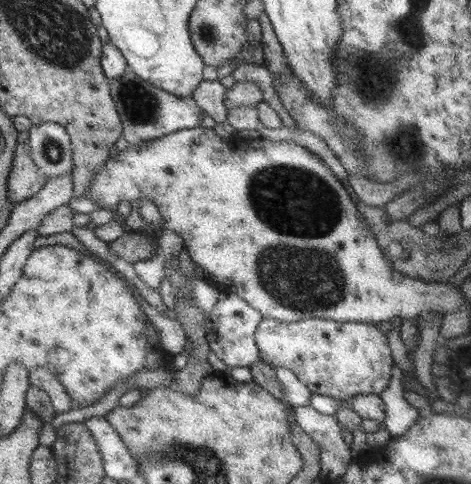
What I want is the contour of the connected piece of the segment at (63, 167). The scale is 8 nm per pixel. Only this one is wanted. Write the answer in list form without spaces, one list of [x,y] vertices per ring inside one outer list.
[[[48,122],[32,126],[28,144],[39,173],[52,180],[70,173],[73,168],[73,147],[71,138],[60,124]]]

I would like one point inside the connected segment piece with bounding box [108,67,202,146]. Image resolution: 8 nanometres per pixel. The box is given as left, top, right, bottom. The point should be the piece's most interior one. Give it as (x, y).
(147, 112)

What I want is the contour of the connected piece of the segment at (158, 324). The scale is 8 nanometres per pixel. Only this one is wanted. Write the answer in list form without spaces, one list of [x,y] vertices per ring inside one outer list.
[[[138,291],[133,292],[134,299],[140,305],[140,309],[147,315],[153,324],[159,338],[159,346],[166,352],[180,354],[185,351],[187,334],[178,318],[170,318],[152,307]]]

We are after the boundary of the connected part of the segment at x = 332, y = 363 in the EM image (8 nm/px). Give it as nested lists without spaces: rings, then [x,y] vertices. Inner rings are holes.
[[[263,318],[255,332],[259,358],[277,370],[287,368],[312,394],[346,401],[357,394],[379,394],[391,379],[393,356],[377,325],[304,319],[292,323]]]

